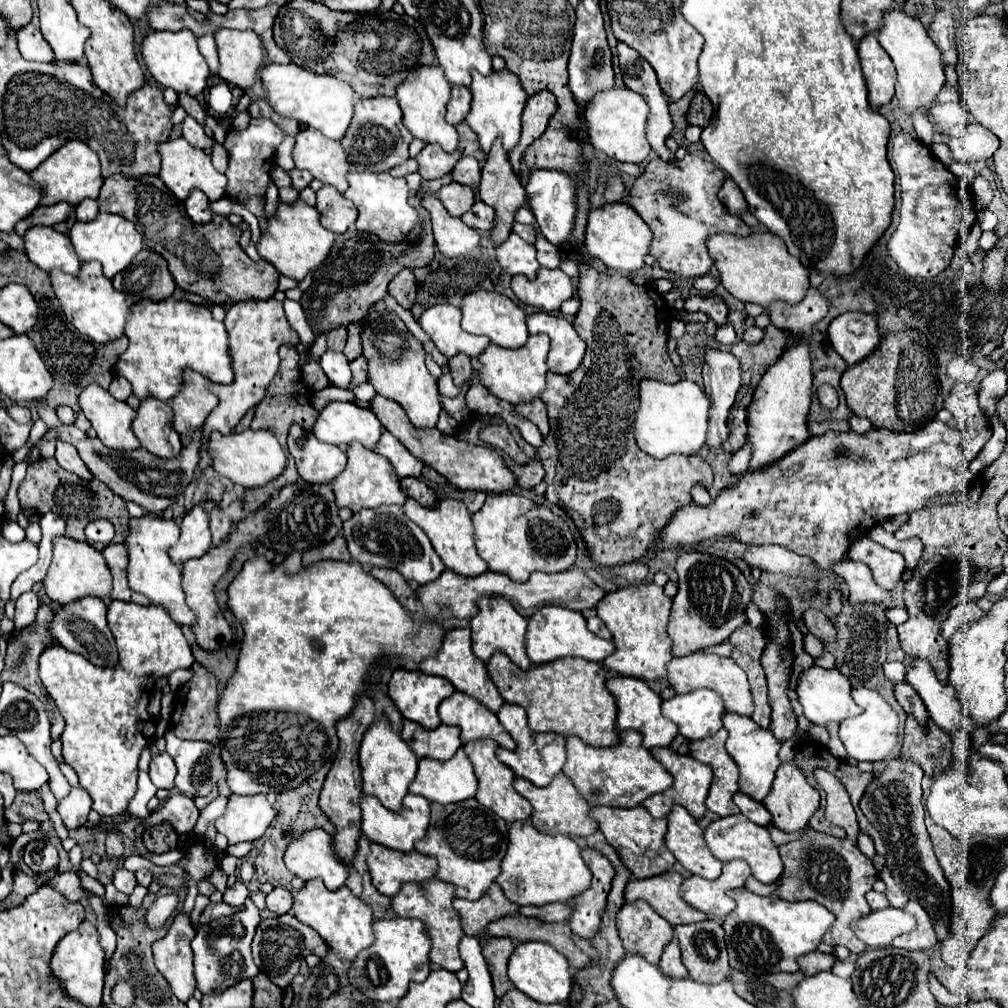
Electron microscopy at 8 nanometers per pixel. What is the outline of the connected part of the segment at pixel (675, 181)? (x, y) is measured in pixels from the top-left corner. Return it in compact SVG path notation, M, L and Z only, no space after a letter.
M691 154L673 162L653 158L645 166L645 172L635 178L629 192L629 204L653 232L649 254L665 272L671 274L673 280L697 278L709 272L713 262L705 248L705 236L719 230L727 230L737 236L747 236L751 232L751 228L739 216L731 214L717 198L723 180L725 174L713 162L705 162Z

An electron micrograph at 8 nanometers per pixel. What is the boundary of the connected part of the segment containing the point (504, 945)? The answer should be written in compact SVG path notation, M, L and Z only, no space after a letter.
M489 938L483 942L483 956L487 960L493 986L495 986L495 996L497 996L497 1006L499 1000L503 998L505 992L513 990L513 982L507 978L507 962L513 952L515 944L509 938Z

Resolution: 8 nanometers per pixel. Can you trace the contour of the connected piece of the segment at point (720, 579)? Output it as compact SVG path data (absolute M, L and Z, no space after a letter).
M685 552L677 558L675 570L679 576L679 582L677 582L679 592L673 598L673 608L671 608L671 616L669 616L669 624L667 624L667 632L669 632L671 644L673 644L673 648L671 648L673 656L687 656L699 648L709 648L709 646L721 644L747 620L745 606L751 602L751 586L735 564L731 564L719 556L713 556L713 554L705 554L705 552Z

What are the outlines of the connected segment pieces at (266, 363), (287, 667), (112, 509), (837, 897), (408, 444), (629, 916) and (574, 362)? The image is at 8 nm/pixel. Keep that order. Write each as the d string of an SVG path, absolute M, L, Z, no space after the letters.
M247 300L233 304L227 310L225 330L229 334L229 354L235 380L231 384L209 384L209 390L219 398L219 406L205 420L203 438L207 438L209 432L213 430L231 432L239 424L243 414L263 400L265 390L279 368L277 348L281 344L293 344L293 346L299 344L299 336L289 326L283 312L283 304L277 300L265 300L265 302Z
M255 556L251 560L247 560L241 568L241 572L235 576L235 580L229 584L227 588L227 606L233 612L233 616L241 622L243 626L243 640L241 640L241 648L239 648L239 658L237 658L237 670L235 674L229 678L229 682L225 684L225 688L221 690L219 696L219 704L217 704L217 714L221 720L219 726L219 746L221 746L221 758L223 764L227 768L227 784L231 794L269 794L269 792L285 792L291 788L297 788L303 780L307 780L313 772L317 772L321 768L321 764L325 762L325 758L335 756L337 754L337 734L335 734L335 722L345 718L355 702L359 692L363 690L371 690L373 700L381 702L385 706L387 718L391 720L393 726L397 726L401 722L401 714L395 710L395 706L389 702L389 698L385 698L381 694L381 688L365 682L365 676L371 668L371 664L381 662L383 660L399 660L399 664L407 670L417 670L419 662L427 656L431 656L439 646L441 646L441 636L445 634L445 628L435 624L433 620L429 620L429 624L423 624L421 628L413 622L413 616L401 608L401 604L395 600L395 596L389 592L389 588L385 588L385 584L381 584L379 580L375 580L371 574L367 574L361 564L357 562L337 562L337 560L323 560L317 562L313 566L303 566L299 572L295 574L287 574L283 564L271 564L267 558L263 556Z
M41 458L33 464L27 466L27 476L19 486L19 502L21 508L35 508L39 514L45 512L57 512L59 516L65 518L67 522L67 536L73 540L83 540L83 530L91 520L105 518L113 522L115 526L115 542L123 542L127 536L127 522L129 522L129 512L125 508L125 502L109 492L105 484L99 480L85 482L77 474L63 470L55 458Z
M807 826L803 828L803 836L799 840L779 846L779 854L785 870L777 882L775 894L783 900L817 900L837 916L831 930L823 936L823 942L831 946L847 946L853 954L865 952L867 946L861 944L857 936L853 936L851 922L871 912L865 894L873 888L879 874L871 860L859 850L857 840L839 840L835 836L815 832L811 826Z
M379 394L371 400L371 410L377 414L383 428L389 430L397 440L401 440L401 444L415 458L419 458L423 464L437 470L453 486L457 486L461 490L483 490L483 492L495 492L495 494L517 488L513 472L505 466L503 458L495 450L485 448L485 446L473 446L473 444L461 442L461 440L457 440L453 436L447 436L447 434L443 434L443 432L439 432L435 428L415 428L411 424L411 420L407 418L405 410L397 402L387 400L387 398L379 396Z
M641 900L623 904L617 914L617 930L629 954L641 954L655 966L661 960L663 948L673 940L673 926Z
M535 312L527 316L527 328L531 334L543 332L551 338L551 350L547 356L551 372L569 374L581 364L587 346L567 318L549 312Z

